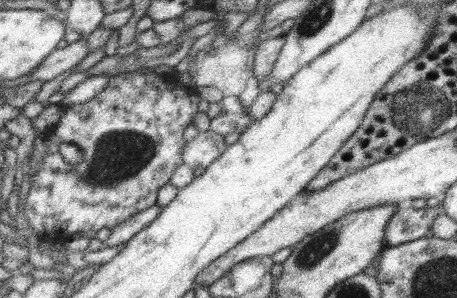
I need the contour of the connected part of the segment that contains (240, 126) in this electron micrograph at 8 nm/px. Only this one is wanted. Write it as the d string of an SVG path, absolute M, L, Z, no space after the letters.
M236 96L223 97L220 103L222 109L217 116L210 119L208 129L222 137L233 131L241 134L241 131L244 131L253 120L249 110L247 113L243 113L245 108L242 107Z

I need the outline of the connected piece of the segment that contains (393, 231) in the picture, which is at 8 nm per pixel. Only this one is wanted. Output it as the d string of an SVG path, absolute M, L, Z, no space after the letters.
M409 204L397 206L384 229L384 243L388 247L422 238L430 230L433 220L441 212L439 206L422 210Z

